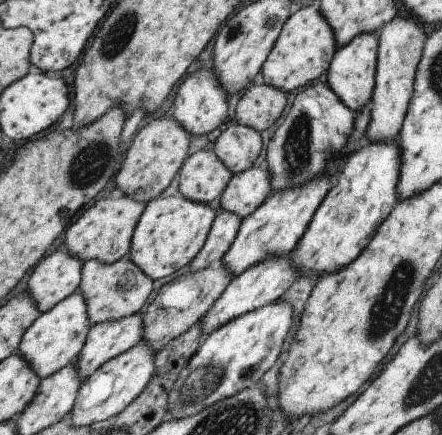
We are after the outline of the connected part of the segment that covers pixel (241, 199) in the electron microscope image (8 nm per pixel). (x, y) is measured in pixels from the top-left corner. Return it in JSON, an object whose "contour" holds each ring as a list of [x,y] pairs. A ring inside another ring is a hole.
{"contour":[[[249,168],[244,172],[233,174],[221,192],[219,203],[223,212],[236,215],[240,220],[252,214],[269,196],[269,174],[266,170]]]}

